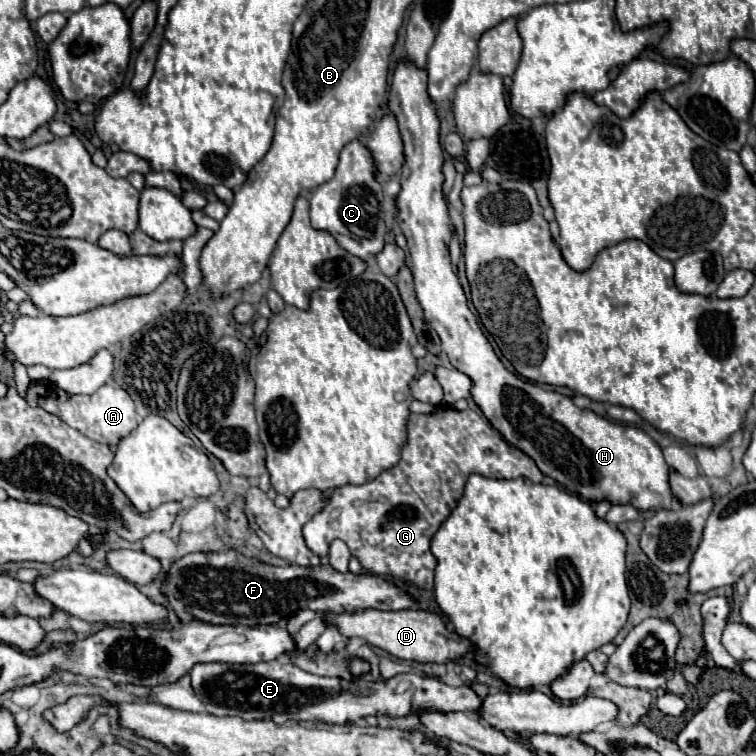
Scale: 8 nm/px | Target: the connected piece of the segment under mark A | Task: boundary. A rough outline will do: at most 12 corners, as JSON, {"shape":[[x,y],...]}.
{"shape":[[104,384],[90,396],[46,394],[26,402],[112,448],[138,426],[132,398]]}

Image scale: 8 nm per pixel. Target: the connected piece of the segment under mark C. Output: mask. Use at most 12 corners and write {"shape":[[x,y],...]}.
{"shape":[[364,142],[308,196],[312,228],[364,262],[382,252],[384,192]]}

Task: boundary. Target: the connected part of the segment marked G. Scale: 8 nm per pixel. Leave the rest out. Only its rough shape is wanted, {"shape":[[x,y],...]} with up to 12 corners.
{"shape":[[474,410],[412,414],[398,466],[304,526],[432,590],[430,540],[470,474],[544,474]]}

